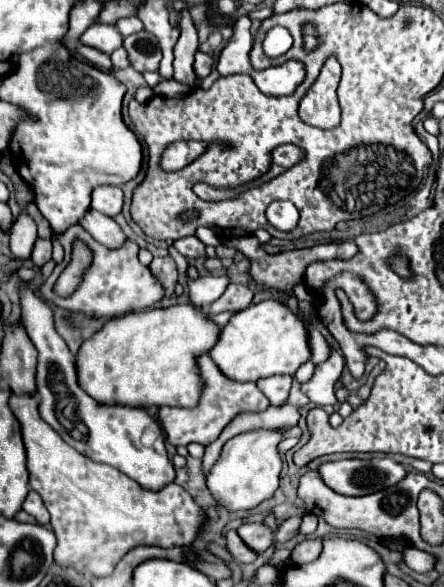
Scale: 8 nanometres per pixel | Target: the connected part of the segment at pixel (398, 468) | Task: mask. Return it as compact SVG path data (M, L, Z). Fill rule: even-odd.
M389 457L345 459L319 467L323 483L339 495L369 495L399 483L407 469Z

